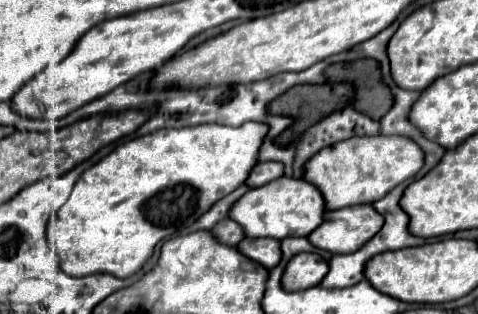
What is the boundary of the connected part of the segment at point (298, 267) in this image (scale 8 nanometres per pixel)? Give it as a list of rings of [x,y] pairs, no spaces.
[[[316,252],[296,254],[282,276],[284,290],[306,290],[310,286],[318,286],[322,278],[328,274],[328,262]]]

